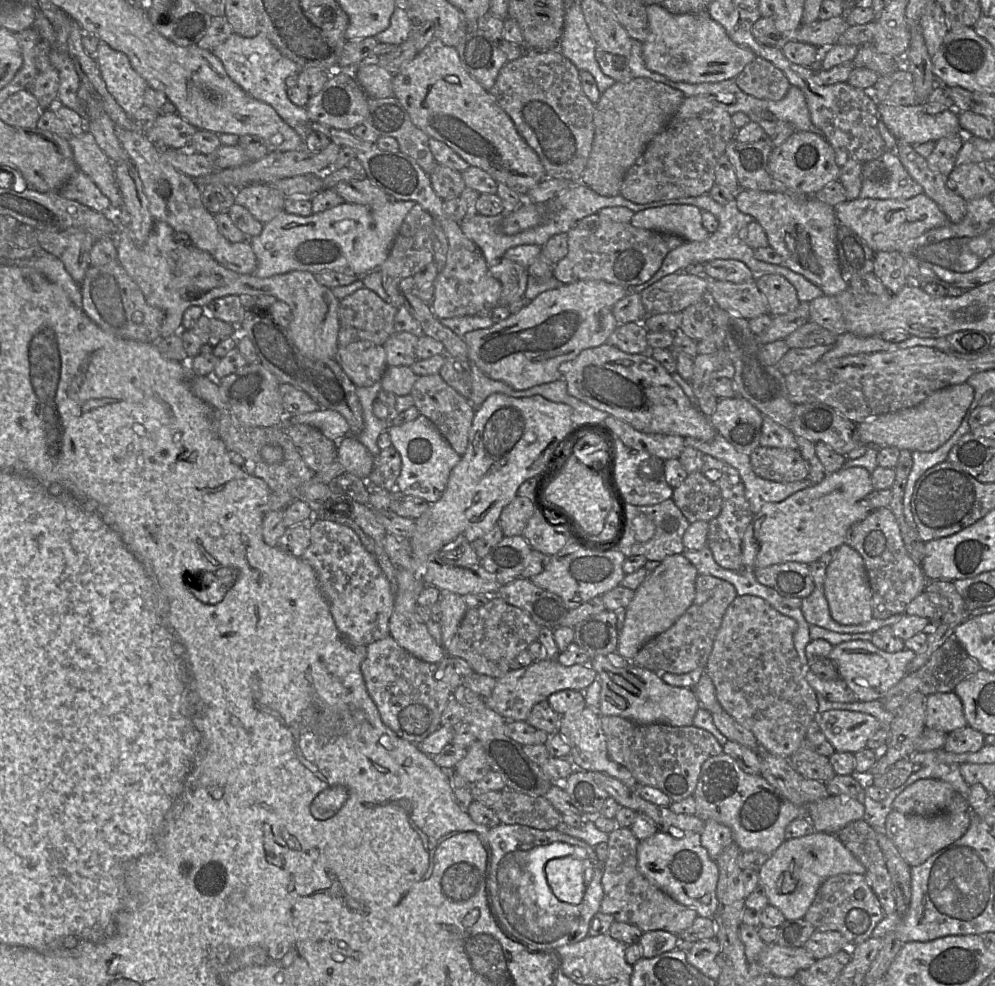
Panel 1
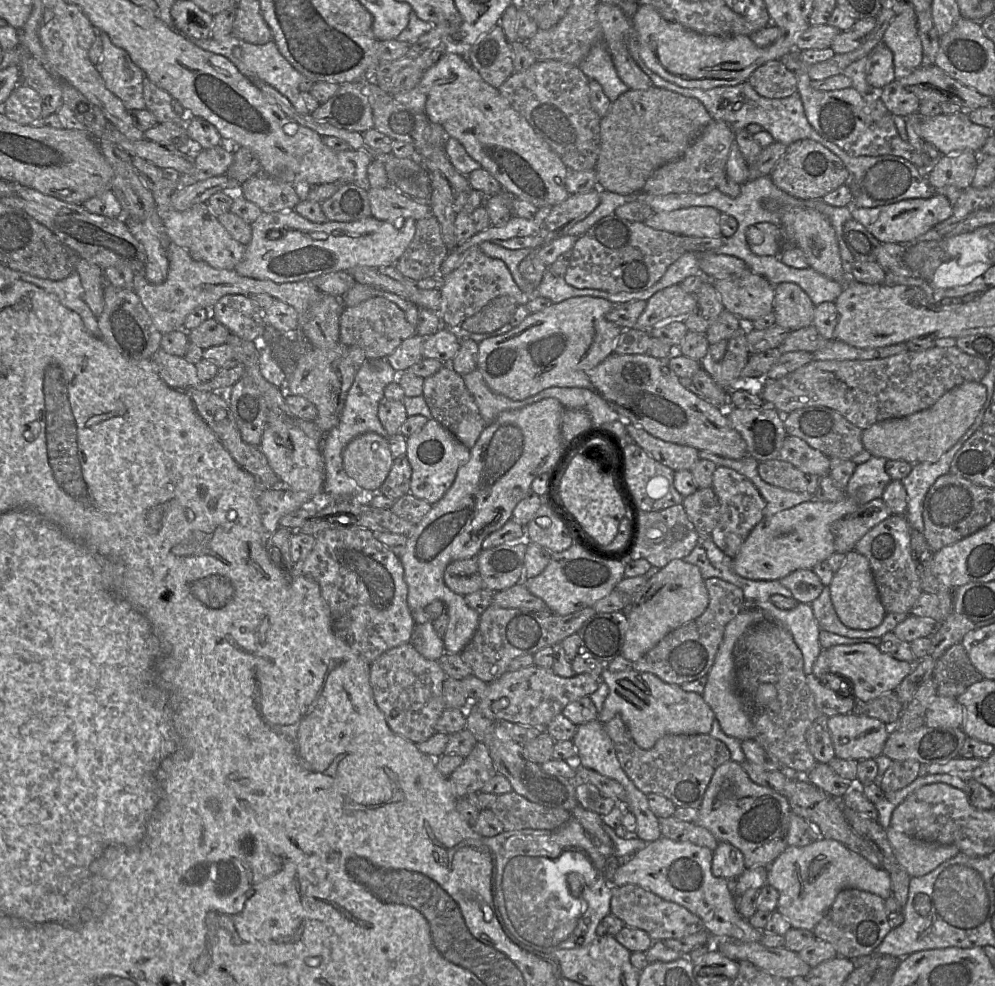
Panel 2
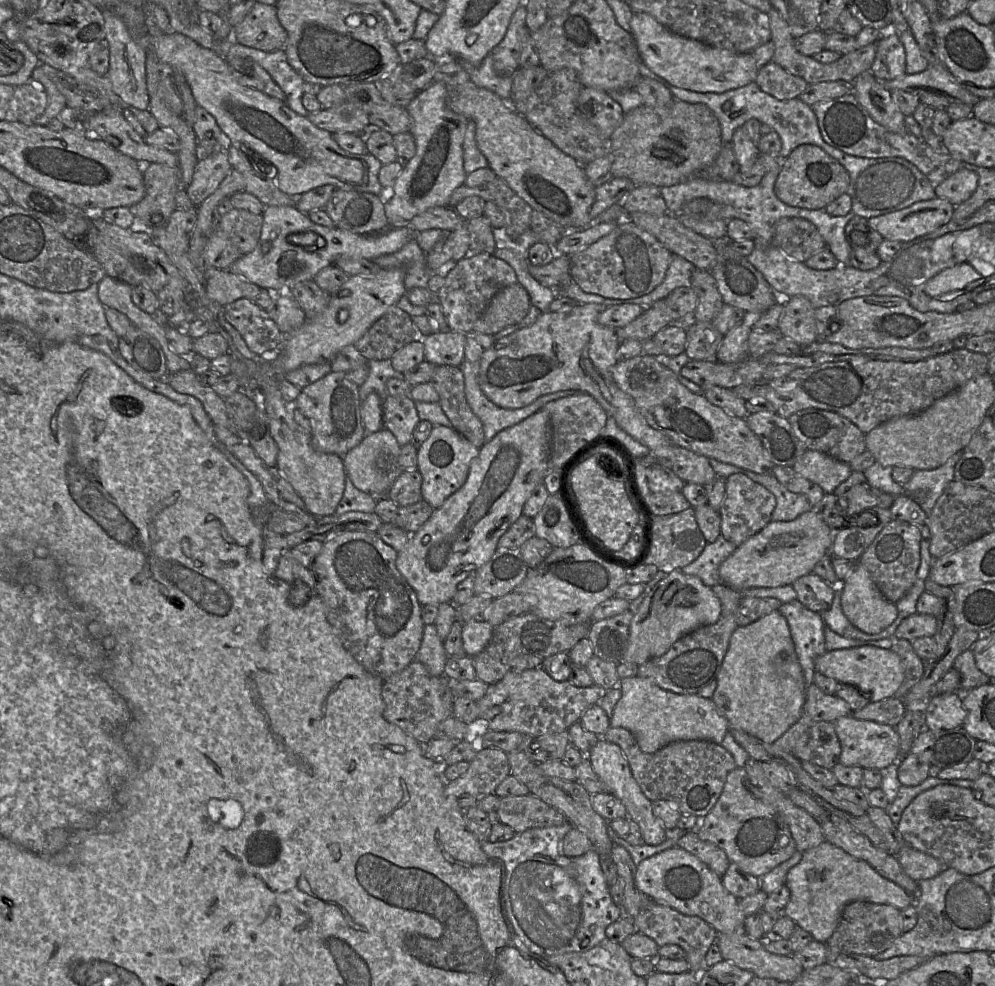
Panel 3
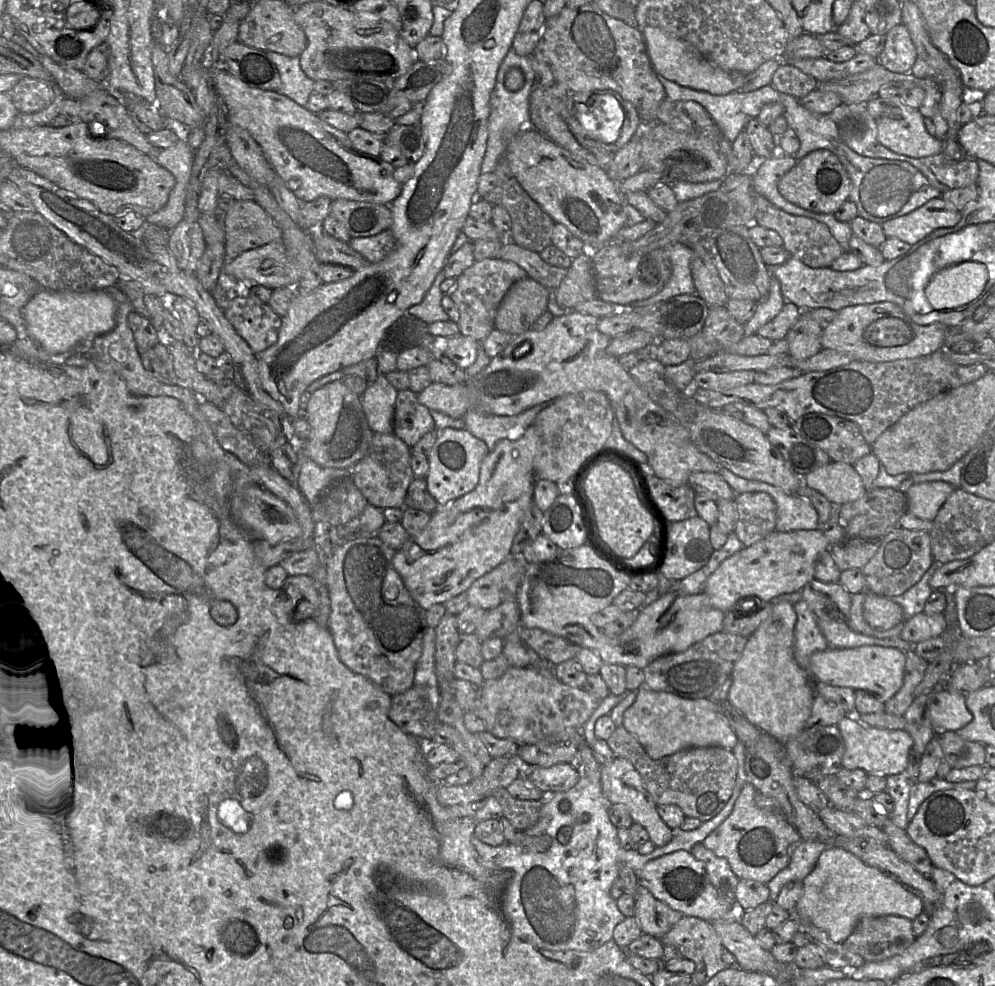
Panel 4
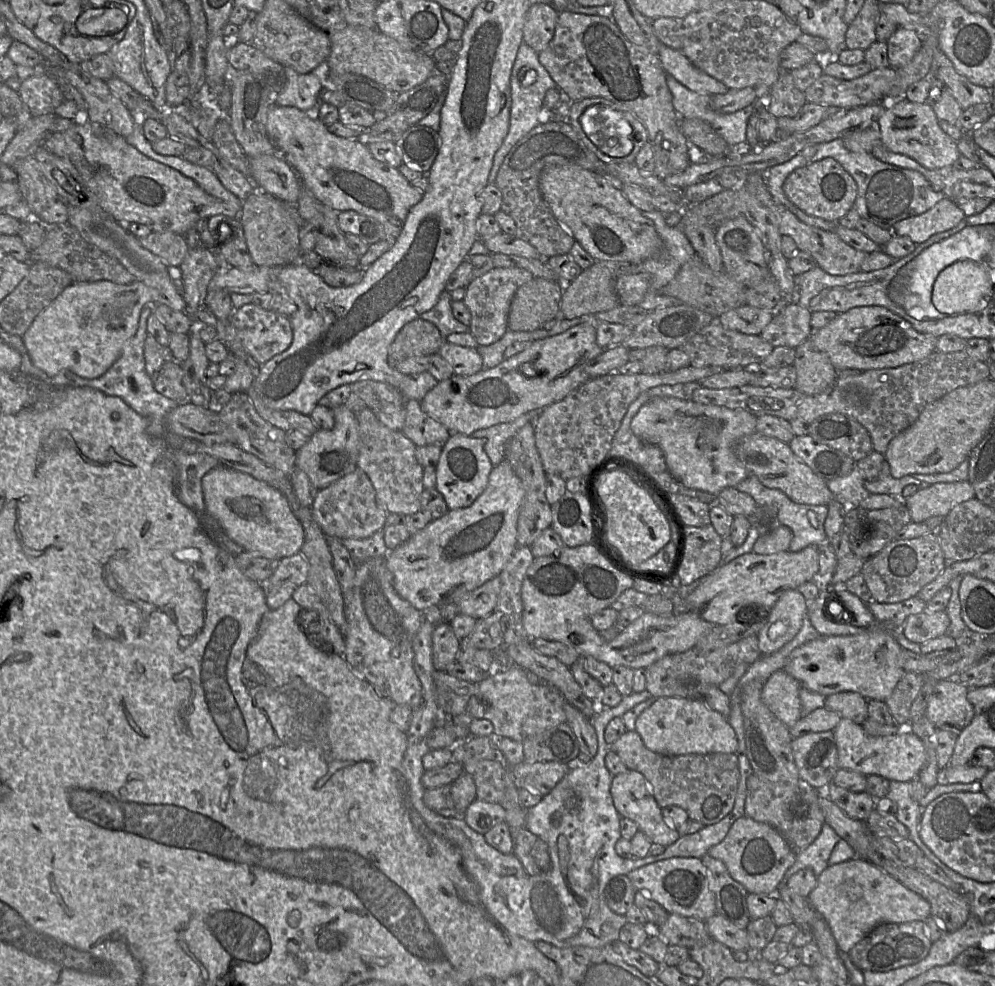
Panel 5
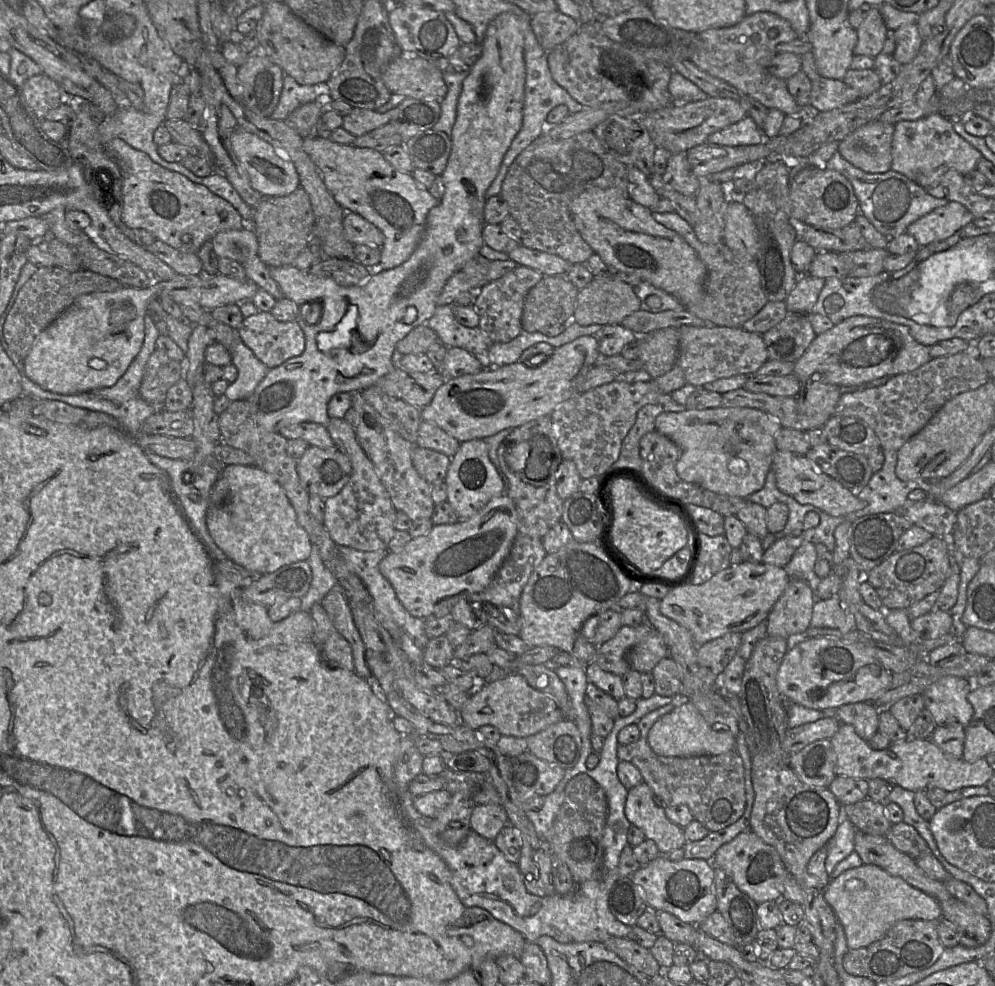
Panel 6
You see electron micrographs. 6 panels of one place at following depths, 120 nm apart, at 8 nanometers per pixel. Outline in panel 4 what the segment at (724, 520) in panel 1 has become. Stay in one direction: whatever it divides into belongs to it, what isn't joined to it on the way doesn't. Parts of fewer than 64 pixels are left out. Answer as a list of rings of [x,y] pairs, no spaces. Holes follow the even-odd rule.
[[[745,492],[734,498],[738,520],[733,531],[743,545],[750,546],[775,530],[776,504],[765,492]]]

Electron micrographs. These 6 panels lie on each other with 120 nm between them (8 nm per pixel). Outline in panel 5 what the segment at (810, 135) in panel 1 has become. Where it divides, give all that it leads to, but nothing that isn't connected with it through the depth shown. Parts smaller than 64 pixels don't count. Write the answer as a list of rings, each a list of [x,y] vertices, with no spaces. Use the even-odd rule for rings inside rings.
[[[831,157],[808,162],[806,166],[794,170],[784,181],[783,190],[788,200],[806,214],[833,222],[837,222],[853,208],[857,195],[857,186],[851,175]]]

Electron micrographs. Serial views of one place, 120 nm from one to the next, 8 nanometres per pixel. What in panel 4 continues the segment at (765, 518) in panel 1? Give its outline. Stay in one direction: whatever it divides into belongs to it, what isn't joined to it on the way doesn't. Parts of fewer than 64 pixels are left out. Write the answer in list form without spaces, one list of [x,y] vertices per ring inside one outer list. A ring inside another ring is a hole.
[[[821,528],[791,532],[774,530],[765,538],[726,558],[708,577],[703,592],[711,604],[724,613],[733,607],[738,611],[747,609],[752,598],[746,597],[757,597],[765,603],[773,602],[782,594],[801,591],[814,579],[816,560],[830,546]]]

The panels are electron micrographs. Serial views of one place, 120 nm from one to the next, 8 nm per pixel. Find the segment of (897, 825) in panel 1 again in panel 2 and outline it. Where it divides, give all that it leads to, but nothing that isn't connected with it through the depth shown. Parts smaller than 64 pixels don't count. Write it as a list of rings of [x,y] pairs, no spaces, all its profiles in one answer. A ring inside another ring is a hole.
[[[890,826],[887,830],[899,863],[911,877],[924,876],[960,851],[954,845],[939,845],[912,838]]]

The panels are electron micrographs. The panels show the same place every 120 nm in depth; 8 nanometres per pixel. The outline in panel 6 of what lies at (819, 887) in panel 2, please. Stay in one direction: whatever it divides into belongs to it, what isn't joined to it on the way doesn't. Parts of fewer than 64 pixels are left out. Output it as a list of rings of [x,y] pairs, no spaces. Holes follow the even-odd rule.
[[[863,864],[831,879],[823,890],[824,899],[843,926],[849,950],[866,947],[881,939],[898,921],[905,919],[940,921],[939,902],[875,865]]]

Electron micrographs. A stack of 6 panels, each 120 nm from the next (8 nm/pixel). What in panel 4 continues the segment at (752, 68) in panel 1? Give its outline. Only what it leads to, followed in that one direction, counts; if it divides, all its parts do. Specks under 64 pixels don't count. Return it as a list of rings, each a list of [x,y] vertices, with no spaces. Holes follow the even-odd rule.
[[[781,63],[773,74],[771,86],[777,91],[801,99],[816,89],[818,81],[787,63]]]

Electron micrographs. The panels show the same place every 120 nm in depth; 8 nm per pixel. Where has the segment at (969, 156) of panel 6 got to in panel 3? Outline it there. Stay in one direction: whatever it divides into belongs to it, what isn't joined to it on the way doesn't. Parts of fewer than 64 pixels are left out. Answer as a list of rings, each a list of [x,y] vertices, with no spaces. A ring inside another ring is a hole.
[[[870,71],[859,75],[853,81],[853,93],[878,124],[890,132],[907,132],[905,115],[892,100],[891,91],[880,85]]]

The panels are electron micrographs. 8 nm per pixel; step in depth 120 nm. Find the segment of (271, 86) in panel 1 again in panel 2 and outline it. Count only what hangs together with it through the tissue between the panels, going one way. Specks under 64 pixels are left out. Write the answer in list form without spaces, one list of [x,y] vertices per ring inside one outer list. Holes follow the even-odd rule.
[[[229,35],[218,40],[211,38],[205,40],[193,39],[190,37],[187,38],[199,48],[227,58],[238,69],[238,71],[248,79],[258,79],[274,87],[282,95],[289,99],[298,113],[303,115],[310,114],[305,103],[299,96],[299,84],[303,80],[304,76],[295,70],[281,55],[273,41],[264,45],[255,45],[240,40],[234,35]]]

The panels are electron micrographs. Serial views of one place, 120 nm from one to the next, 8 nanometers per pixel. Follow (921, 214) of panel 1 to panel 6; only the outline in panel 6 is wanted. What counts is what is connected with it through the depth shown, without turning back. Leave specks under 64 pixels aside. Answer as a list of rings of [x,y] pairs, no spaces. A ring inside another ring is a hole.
[[[949,201],[913,222],[906,233],[915,238],[920,247],[945,240],[973,222],[973,215],[962,204]]]

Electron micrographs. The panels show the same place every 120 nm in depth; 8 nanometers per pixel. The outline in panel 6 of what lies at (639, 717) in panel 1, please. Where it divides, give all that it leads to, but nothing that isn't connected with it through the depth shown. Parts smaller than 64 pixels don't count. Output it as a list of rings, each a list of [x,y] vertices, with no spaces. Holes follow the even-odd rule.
[[[679,701],[673,711],[657,720],[647,742],[656,754],[664,757],[714,756],[736,751],[736,737],[728,730],[711,726],[691,701]]]

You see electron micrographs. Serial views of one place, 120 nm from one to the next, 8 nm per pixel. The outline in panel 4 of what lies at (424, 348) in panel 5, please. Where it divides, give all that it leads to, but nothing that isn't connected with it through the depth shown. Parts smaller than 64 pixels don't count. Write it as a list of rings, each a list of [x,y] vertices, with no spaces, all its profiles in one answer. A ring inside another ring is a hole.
[[[405,314],[387,330],[380,351],[394,351],[398,354],[416,346],[427,346],[430,351],[432,338],[427,323],[415,316]]]

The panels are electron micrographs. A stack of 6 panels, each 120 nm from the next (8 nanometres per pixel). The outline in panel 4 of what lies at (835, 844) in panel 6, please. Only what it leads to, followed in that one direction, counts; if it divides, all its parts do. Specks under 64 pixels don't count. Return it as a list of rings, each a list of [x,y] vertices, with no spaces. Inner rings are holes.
[[[801,841],[792,854],[787,867],[767,883],[770,902],[774,903],[781,888],[791,881],[802,881],[815,868],[821,853],[829,845],[820,841]]]

